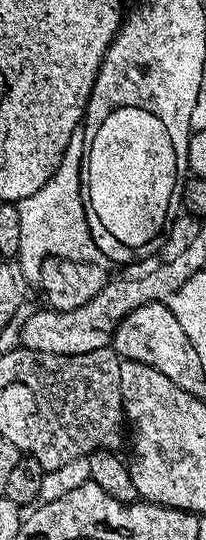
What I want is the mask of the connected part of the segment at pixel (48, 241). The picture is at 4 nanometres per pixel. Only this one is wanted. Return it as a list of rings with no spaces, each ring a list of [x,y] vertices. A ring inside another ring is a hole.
[[[49,184],[38,188],[34,196],[26,196],[18,204],[20,208],[20,252],[18,261],[29,283],[40,281],[43,261],[48,257],[68,257],[70,260],[93,262],[105,261],[104,251],[96,247],[92,235],[93,223],[84,210],[85,195],[81,187]]]

